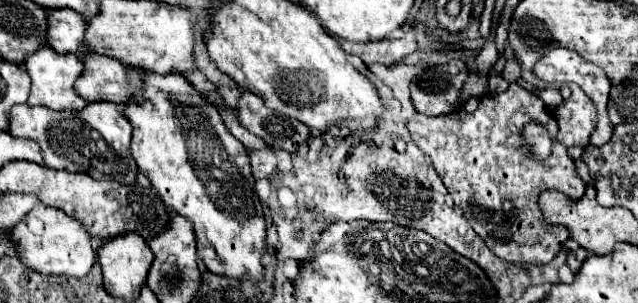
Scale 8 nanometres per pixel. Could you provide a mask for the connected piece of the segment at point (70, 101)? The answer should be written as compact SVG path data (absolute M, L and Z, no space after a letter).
M52 47L40 49L40 53L32 53L32 57L28 57L26 71L32 79L32 91L28 97L28 105L44 105L54 111L82 111L88 105L88 101L80 97L74 89L76 79L84 73L84 65L80 63L78 57L72 57L70 53L68 55L56 53Z

